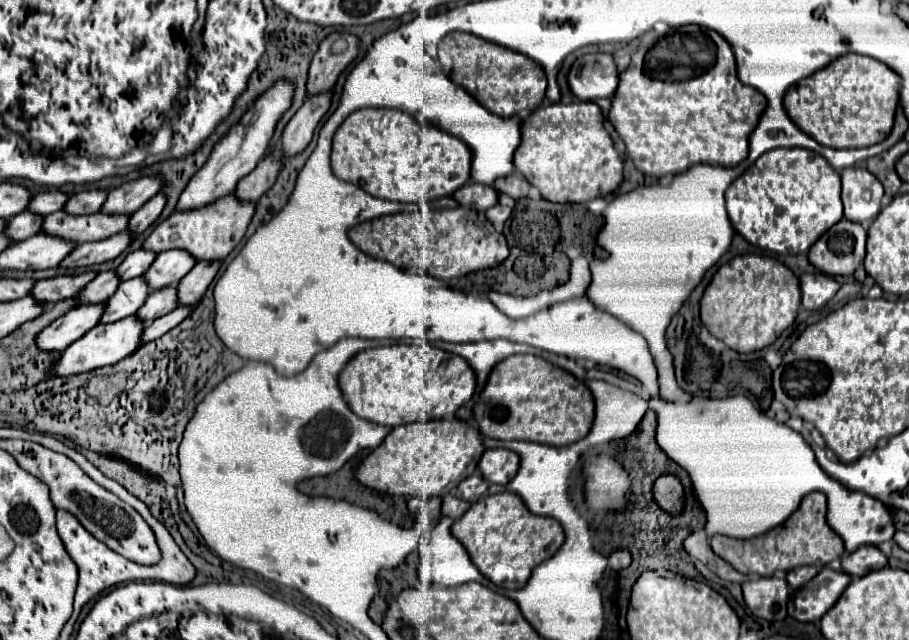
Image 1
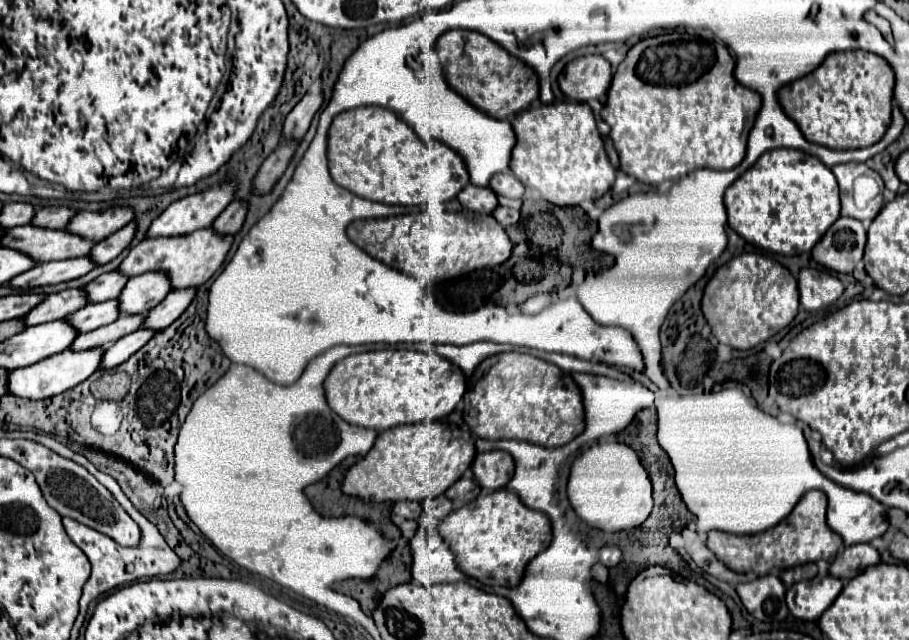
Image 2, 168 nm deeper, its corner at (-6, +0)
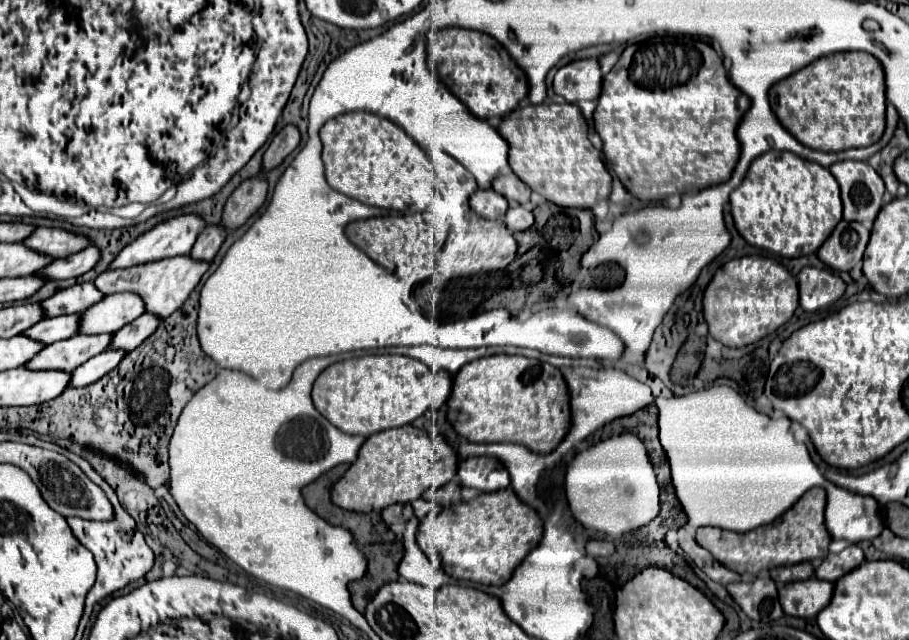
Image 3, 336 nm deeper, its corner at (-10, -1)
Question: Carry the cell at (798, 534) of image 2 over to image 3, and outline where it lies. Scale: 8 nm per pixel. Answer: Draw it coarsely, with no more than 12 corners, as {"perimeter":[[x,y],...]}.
{"perimeter":[[809,489],[755,531],[697,529],[731,571],[823,559],[825,491]]}

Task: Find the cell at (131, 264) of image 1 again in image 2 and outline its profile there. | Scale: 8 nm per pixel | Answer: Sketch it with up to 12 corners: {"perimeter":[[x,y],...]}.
{"perimeter":[[117,270],[101,274],[85,286],[91,304],[119,298],[125,288]]}

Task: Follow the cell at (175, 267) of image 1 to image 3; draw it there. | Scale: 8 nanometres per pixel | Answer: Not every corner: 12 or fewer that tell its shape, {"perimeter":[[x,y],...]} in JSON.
{"perimeter":[[115,293],[79,313],[79,335],[115,333],[145,313],[133,293]]}

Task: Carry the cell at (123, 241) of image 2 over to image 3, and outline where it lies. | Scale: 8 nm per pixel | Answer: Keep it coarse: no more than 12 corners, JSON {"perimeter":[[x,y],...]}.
{"perimeter":[[89,245],[35,273],[49,281],[79,277],[99,261]]}

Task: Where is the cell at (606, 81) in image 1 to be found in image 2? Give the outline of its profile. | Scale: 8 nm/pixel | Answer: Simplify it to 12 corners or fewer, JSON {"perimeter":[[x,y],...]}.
{"perimeter":[[603,56],[571,60],[561,90],[579,100],[603,100],[613,68]]}

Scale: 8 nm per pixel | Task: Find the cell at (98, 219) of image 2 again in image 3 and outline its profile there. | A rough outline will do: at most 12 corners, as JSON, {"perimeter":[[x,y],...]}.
{"perimeter":[[35,229],[23,239],[31,251],[53,259],[89,245],[65,229]]}

